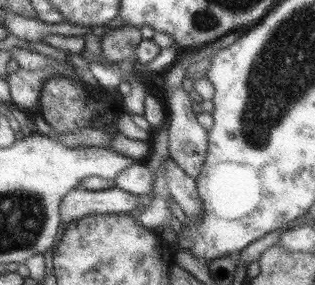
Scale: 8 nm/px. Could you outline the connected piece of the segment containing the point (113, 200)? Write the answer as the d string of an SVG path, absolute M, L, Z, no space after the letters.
M116 186L100 191L78 187L62 198L61 219L70 223L91 213L127 214L137 207L140 198Z

